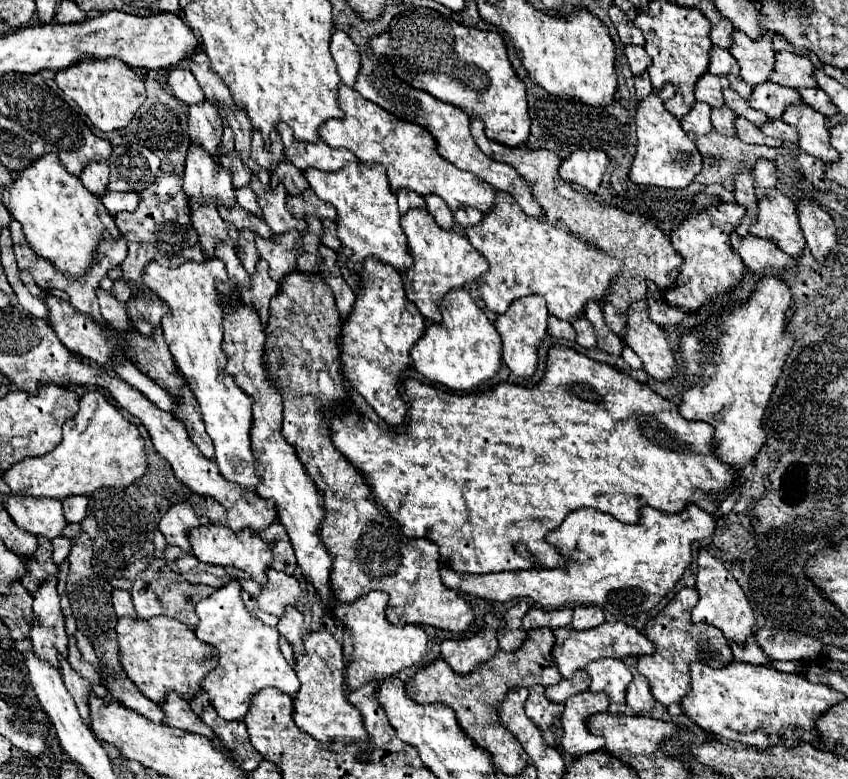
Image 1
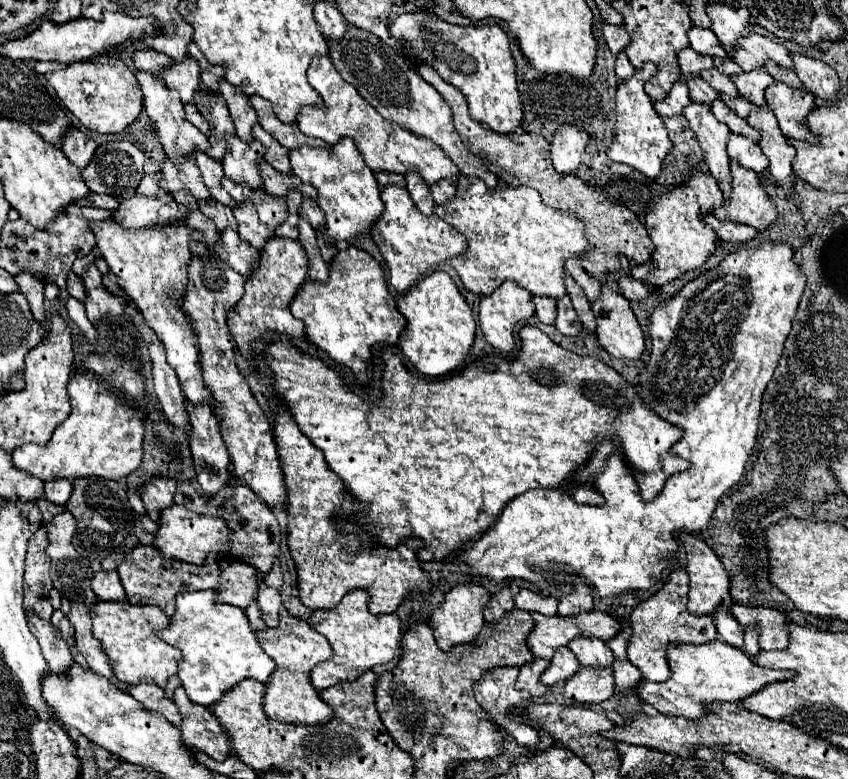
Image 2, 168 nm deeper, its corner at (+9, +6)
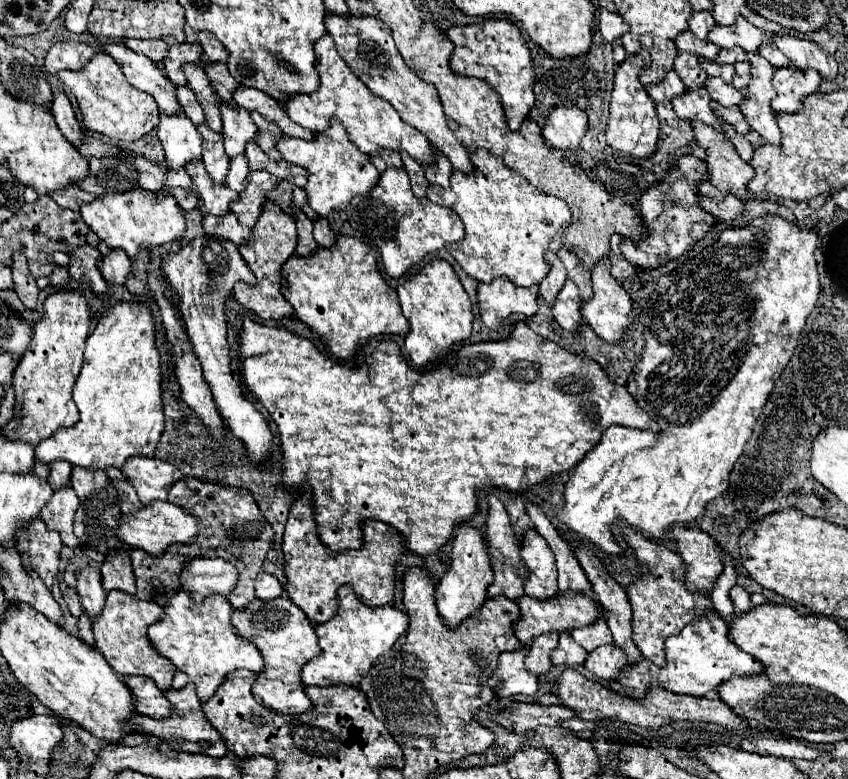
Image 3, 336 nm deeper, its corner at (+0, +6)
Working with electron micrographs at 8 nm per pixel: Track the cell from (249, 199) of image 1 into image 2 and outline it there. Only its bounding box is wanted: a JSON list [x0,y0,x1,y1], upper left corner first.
[222,178,252,202]

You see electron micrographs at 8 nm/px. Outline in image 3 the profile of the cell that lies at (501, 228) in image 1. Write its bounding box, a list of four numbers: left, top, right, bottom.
[427,152,571,288]

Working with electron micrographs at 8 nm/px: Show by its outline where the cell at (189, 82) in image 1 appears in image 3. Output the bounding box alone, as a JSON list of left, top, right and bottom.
[125,40,169,64]

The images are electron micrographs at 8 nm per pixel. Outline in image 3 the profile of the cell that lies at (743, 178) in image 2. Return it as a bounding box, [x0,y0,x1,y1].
[693,124,755,202]

